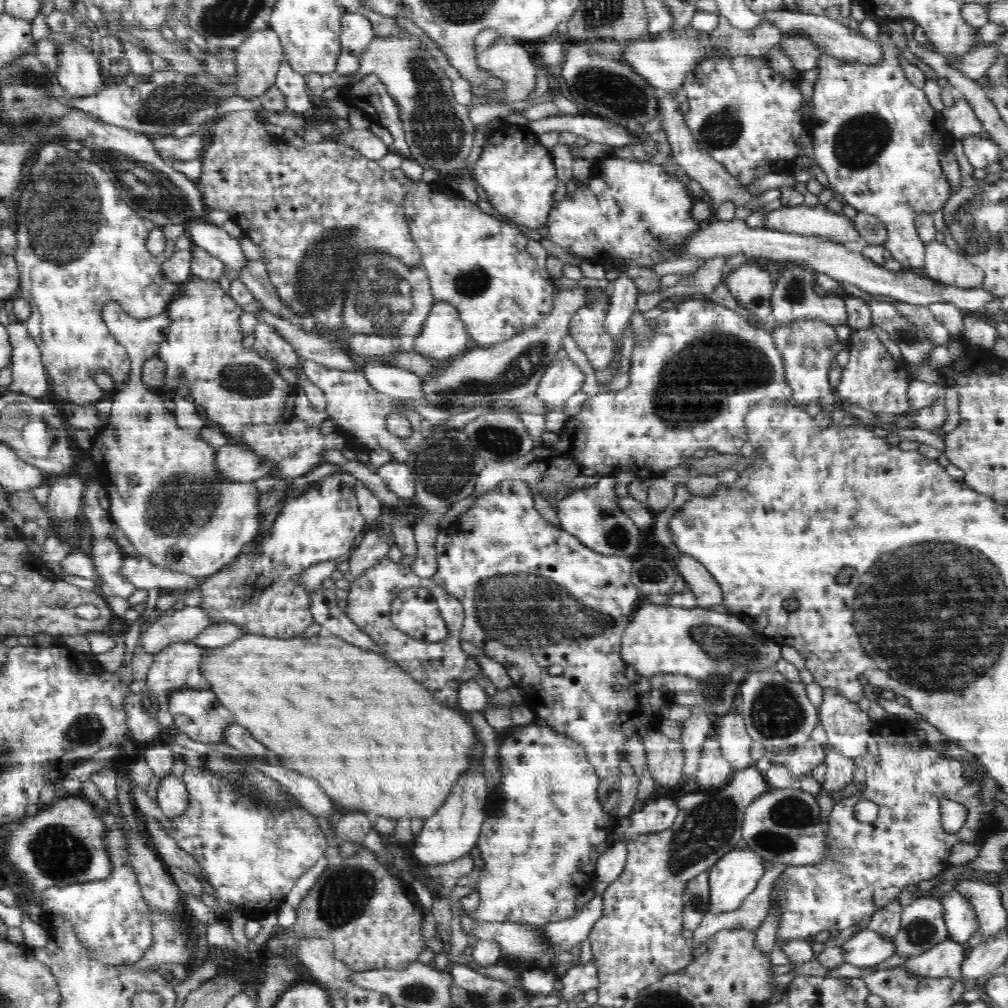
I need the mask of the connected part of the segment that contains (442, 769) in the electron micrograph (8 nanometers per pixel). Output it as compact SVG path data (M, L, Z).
M322 633L318 636L311 637L310 640L300 640L300 638L292 638L292 640L282 640L282 638L264 638L258 634L242 634L242 638L232 641L234 644L226 644L212 650L213 653L209 657L203 659L201 672L210 683L210 689L216 693L216 697L222 706L225 706L235 719L235 722L250 730L250 735L267 749L276 752L282 762L282 765L290 770L300 772L308 778L314 778L322 787L322 790L334 802L337 809L346 811L359 810L360 812L368 812L373 818L382 817L390 820L398 821L400 818L419 818L425 820L434 816L438 808L446 802L446 798L450 796L452 788L456 786L456 782L468 774L470 766L472 766L472 750L476 748L478 741L476 732L470 724L468 718L464 717L460 712L456 712L454 708L444 706L437 698L430 694L430 691L417 680L414 680L408 673L402 671L396 663L384 659L377 655L374 651L366 651L346 642L340 637L332 634Z

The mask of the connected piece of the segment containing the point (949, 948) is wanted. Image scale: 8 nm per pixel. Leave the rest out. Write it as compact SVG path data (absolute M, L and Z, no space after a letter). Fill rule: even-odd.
M949 938L936 944L934 948L907 959L899 968L907 972L907 976L922 978L955 978L964 983L965 991L974 988L975 978L964 978L961 964L968 948L965 943L954 942Z

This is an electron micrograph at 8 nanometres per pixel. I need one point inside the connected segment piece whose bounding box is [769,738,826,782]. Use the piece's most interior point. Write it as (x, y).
(801, 759)

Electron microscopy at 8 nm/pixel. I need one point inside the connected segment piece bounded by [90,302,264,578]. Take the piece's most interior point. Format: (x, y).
(182, 515)

